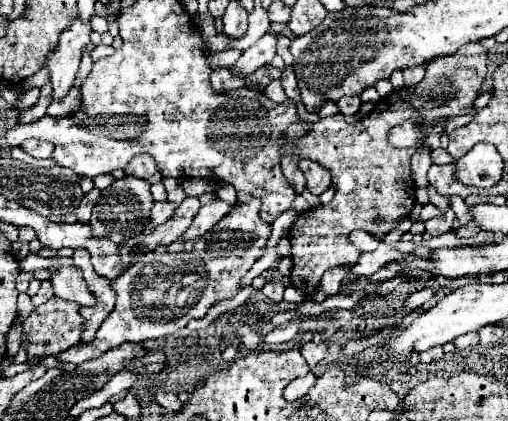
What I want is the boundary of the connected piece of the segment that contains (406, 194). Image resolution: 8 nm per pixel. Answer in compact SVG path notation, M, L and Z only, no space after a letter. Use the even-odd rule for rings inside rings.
M478 43L466 45L466 49L460 49L454 57L438 57L438 61L428 63L426 77L418 85L392 91L388 97L380 99L372 113L362 121L350 125L344 121L342 113L338 113L320 119L308 135L298 139L298 159L310 159L324 165L330 171L332 185L336 189L334 201L326 207L310 209L298 215L298 225L292 225L292 229L298 229L298 233L294 233L294 237L298 237L298 245L294 245L290 283L304 295L314 295L318 291L324 271L332 267L352 267L358 263L360 251L348 243L352 229L362 229L382 239L396 227L398 221L410 215L416 203L410 159L418 147L392 147L388 143L388 131L404 121L422 125L432 119L468 115L486 75L486 53L488 51ZM380 213L384 221L372 223L372 219Z

